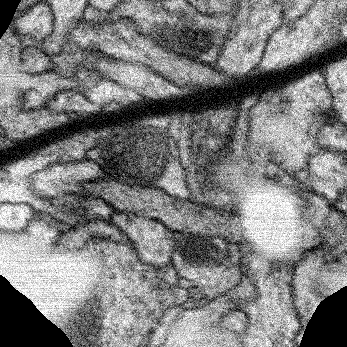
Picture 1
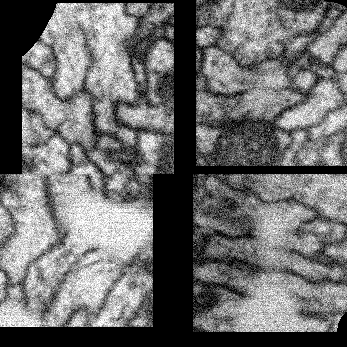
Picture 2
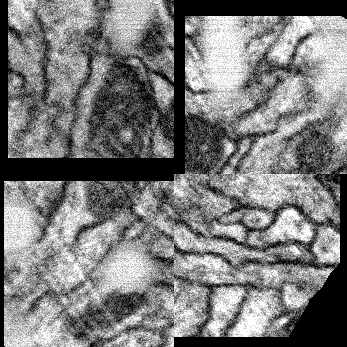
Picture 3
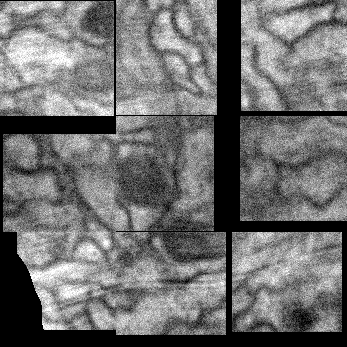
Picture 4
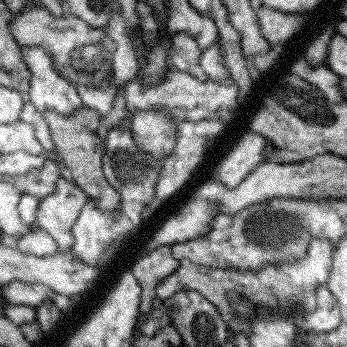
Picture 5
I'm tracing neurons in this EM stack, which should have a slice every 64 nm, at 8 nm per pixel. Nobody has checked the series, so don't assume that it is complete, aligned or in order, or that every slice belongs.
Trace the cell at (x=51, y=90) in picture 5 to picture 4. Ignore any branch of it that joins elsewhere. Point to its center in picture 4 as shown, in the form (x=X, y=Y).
(x=68, y=138)

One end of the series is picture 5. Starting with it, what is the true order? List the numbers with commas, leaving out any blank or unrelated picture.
5, 4, 3, 2, 1

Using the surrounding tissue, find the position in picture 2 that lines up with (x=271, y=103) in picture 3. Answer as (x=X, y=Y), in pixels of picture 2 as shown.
(x=320, y=98)

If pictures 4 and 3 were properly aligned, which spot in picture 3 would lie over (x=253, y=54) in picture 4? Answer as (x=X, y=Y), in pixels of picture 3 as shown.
(x=230, y=263)

